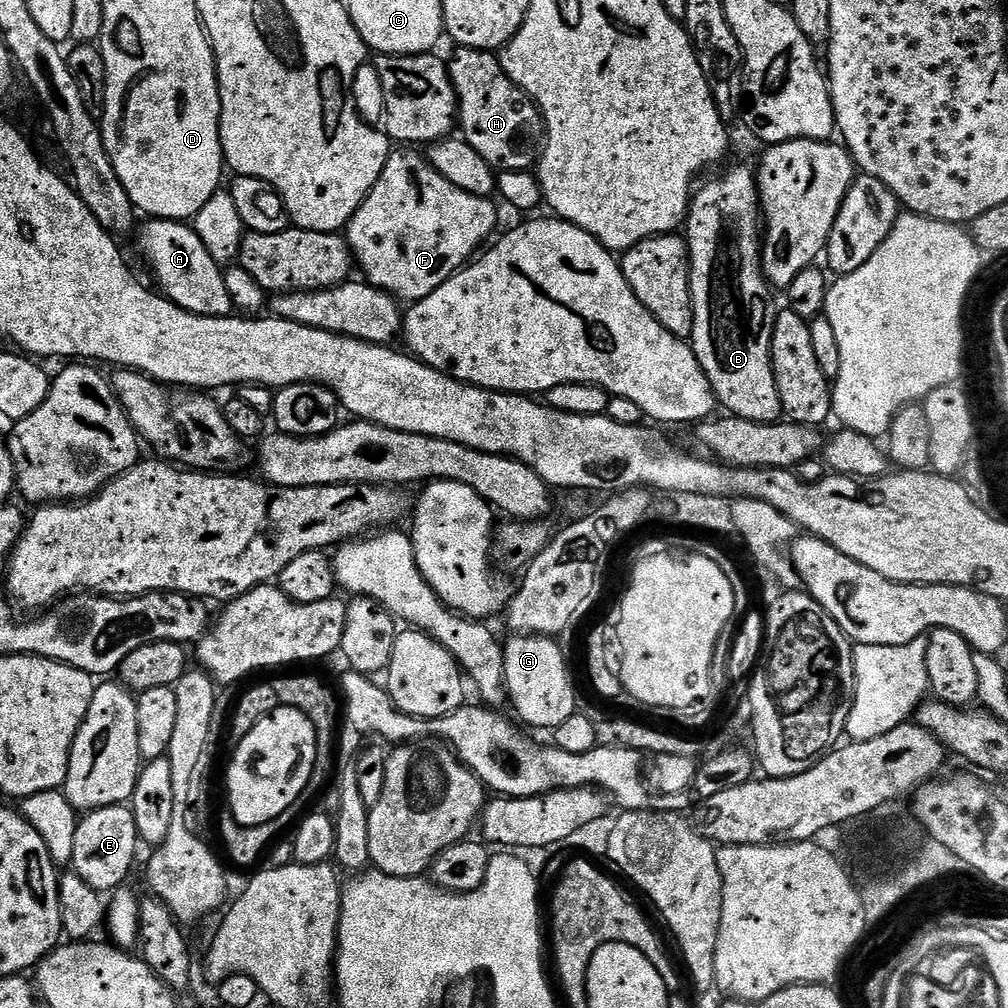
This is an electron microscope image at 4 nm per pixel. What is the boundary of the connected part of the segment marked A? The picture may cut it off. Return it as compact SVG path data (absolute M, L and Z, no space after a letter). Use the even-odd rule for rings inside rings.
M148 218L139 225L139 232L140 252L148 259L163 295L182 310L199 316L233 315L232 299L224 285L225 273L221 265L210 258L210 250L202 246L202 238L198 238L191 223Z

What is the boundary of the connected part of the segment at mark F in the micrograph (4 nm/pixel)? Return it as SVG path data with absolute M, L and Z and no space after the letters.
M393 151L389 155L386 166L378 178L378 182L374 182L370 194L364 199L362 206L358 206L358 210L352 215L352 221L350 221L346 229L348 248L352 252L353 261L358 265L359 271L360 268L364 271L363 279L367 283L373 284L376 288L381 288L383 292L388 292L401 302L415 302L426 298L430 294L434 294L434 290L438 290L438 286L442 286L442 282L449 280L454 273L459 272L461 268L465 267L481 251L480 243L496 228L496 208L491 204L492 202L489 197L475 196L466 190L458 190L458 186L446 182L446 178L442 178L442 174L435 172L432 165L428 163L421 153L419 156L416 152Z

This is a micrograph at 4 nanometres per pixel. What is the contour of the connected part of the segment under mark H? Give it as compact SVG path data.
M480 48L455 49L452 60L447 61L448 76L452 80L452 85L456 91L456 103L458 105L458 128L462 133L462 139L486 162L491 164L493 169L503 171L528 170L537 163L542 151L542 141L546 135L544 118L540 114L540 109L518 85L514 83L504 72L499 59L492 52L484 52Z

